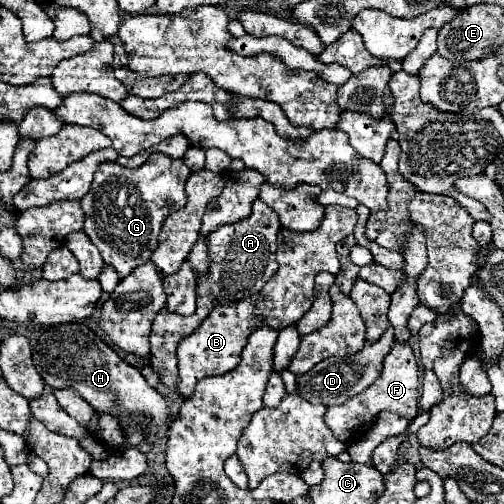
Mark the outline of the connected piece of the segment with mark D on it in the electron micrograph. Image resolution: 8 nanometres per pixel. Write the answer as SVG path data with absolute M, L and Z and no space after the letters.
M388 327L386 333L380 337L380 341L366 343L358 353L348 355L348 357L334 357L334 359L320 361L316 367L312 367L308 373L304 373L304 377L298 377L300 397L304 397L306 401L312 401L312 403L322 403L326 407L342 405L346 399L350 399L356 393L362 393L366 387L370 387L380 377L382 359L390 353L394 341L396 341L394 329Z

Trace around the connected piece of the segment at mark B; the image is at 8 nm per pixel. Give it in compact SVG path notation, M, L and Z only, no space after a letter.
M340 205L326 207L322 225L312 233L292 233L280 229L278 233L278 271L266 281L264 289L254 297L234 303L222 303L212 309L212 313L202 321L202 325L190 335L184 337L178 345L178 373L180 385L176 387L178 395L190 397L200 379L210 375L224 375L240 363L240 353L248 343L248 337L262 325L270 325L274 331L282 331L290 325L296 325L302 315L310 309L314 299L314 277L320 271L338 273L340 263L336 257L336 243L352 233L356 225L356 211Z

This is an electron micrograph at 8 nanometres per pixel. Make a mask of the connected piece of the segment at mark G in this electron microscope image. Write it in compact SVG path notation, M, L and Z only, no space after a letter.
M152 153L148 161L136 169L124 169L118 163L100 165L88 195L80 201L86 215L82 231L98 247L104 263L114 267L118 279L124 279L132 269L150 261L168 213L186 205L184 185L188 177L190 169L184 161L164 153Z

